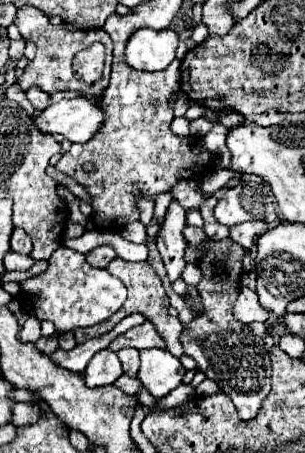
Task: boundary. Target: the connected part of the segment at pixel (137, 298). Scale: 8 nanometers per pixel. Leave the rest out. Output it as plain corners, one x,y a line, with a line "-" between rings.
114,258
114,260
110,262
110,266
106,266
106,270
108,270
112,276
120,278
120,280
126,284
126,288
128,288
128,300
122,304
122,308
120,308
116,314
112,314
112,318
96,324
96,326
92,326
92,328
78,328
78,330
74,330
76,342
82,344
82,342
86,342
88,338
102,336
102,334
106,334
108,330
112,330
112,326
114,326
116,322
120,322
122,318
126,318
126,316
130,316
130,314
134,314
134,312
140,312
140,314
144,314
144,316
160,330
160,334
164,336
164,340
166,340
166,344
168,344
168,352
174,354
176,358
180,358
180,356
184,354
182,344
179,340
183,327
178,317
168,314
168,306
170,306
168,294
166,294
166,288
164,288
164,284
162,284
160,276
156,274
156,270
154,270
146,260
144,260
144,262
128,262
128,260
122,260
122,258

